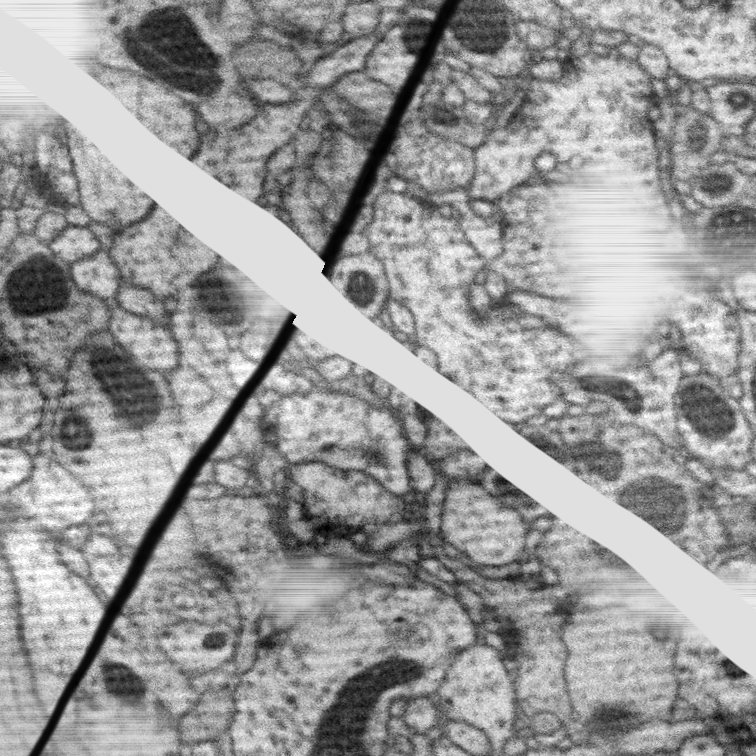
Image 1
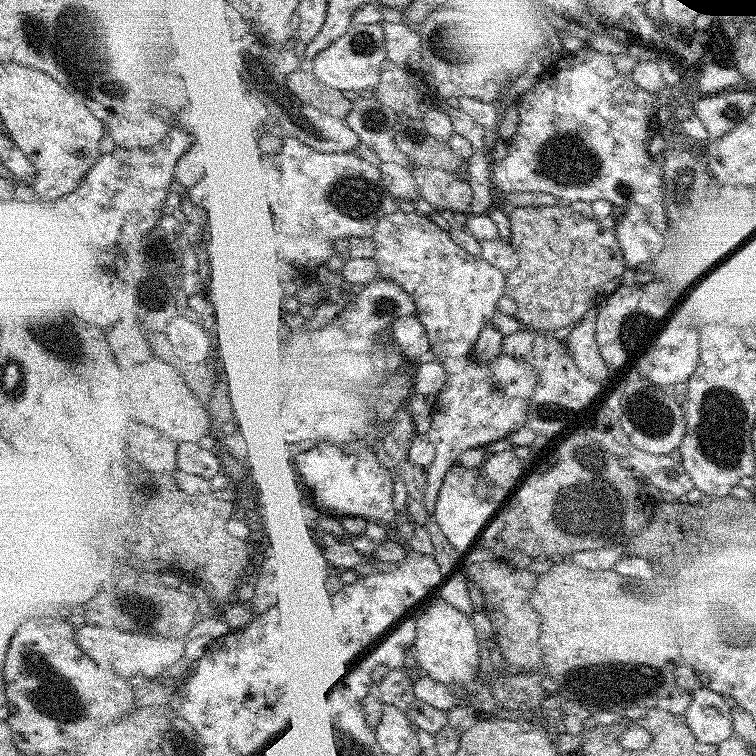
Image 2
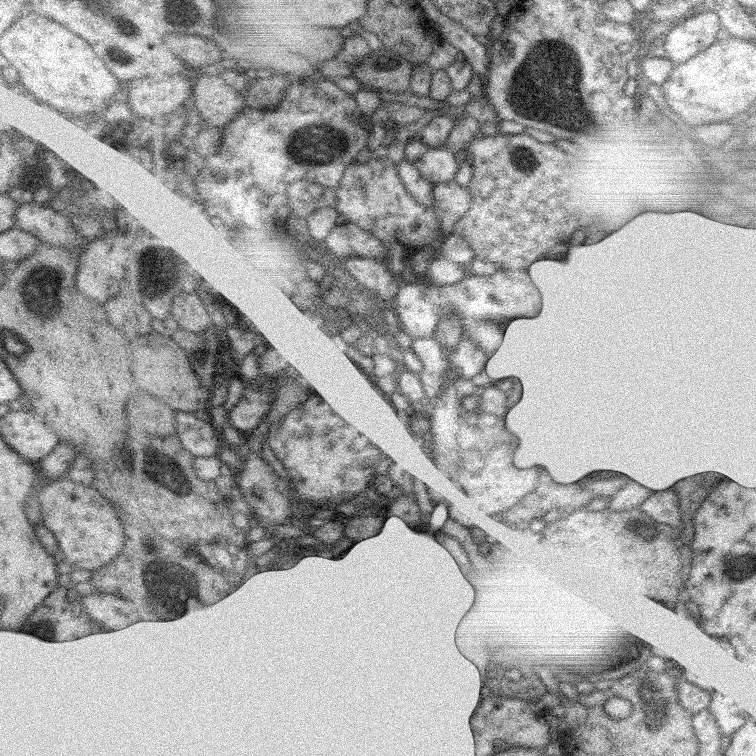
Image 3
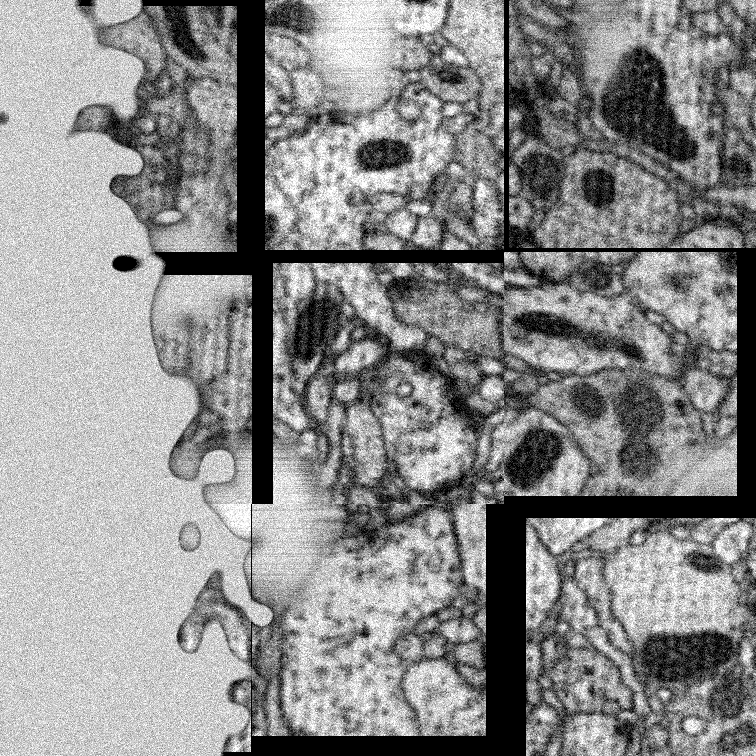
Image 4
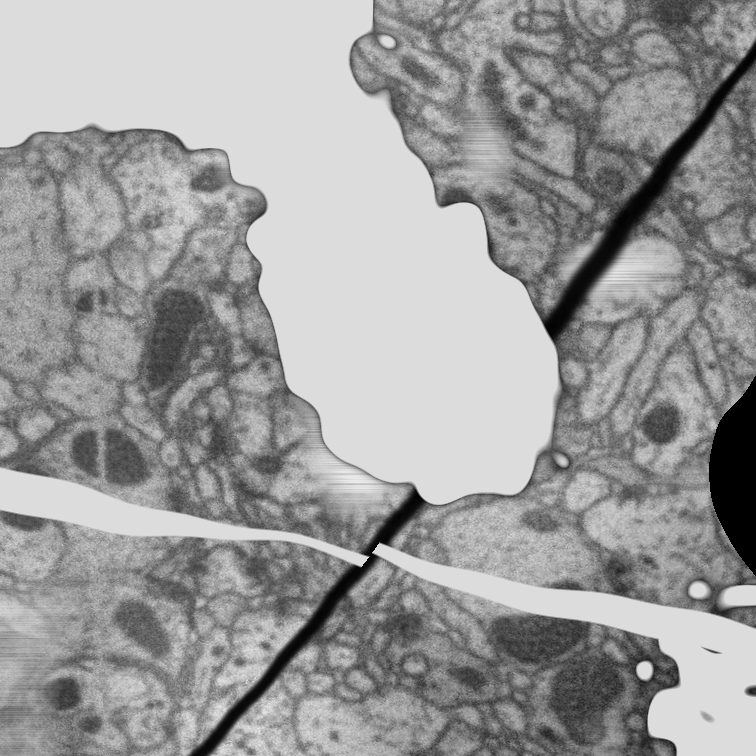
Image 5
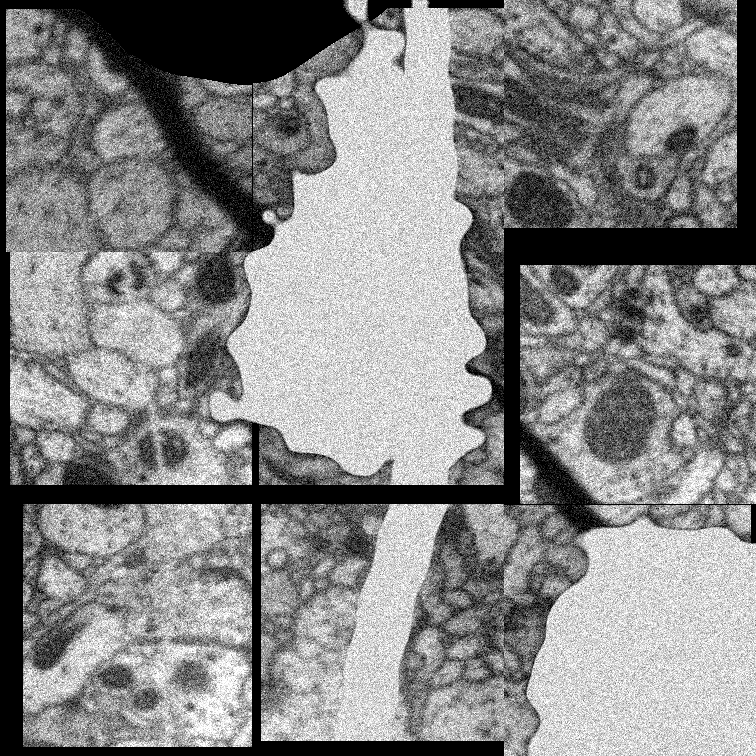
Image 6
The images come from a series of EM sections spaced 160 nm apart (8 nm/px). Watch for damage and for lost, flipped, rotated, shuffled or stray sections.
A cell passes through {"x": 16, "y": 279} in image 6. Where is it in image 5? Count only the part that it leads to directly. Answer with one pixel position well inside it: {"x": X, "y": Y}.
{"x": 2, "y": 298}

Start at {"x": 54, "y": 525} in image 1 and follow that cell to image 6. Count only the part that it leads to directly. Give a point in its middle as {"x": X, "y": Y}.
{"x": 53, "y": 446}

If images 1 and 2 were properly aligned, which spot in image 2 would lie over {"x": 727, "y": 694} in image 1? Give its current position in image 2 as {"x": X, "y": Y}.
{"x": 735, "y": 663}

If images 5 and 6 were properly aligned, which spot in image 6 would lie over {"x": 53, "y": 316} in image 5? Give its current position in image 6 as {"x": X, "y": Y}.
{"x": 82, "y": 316}

